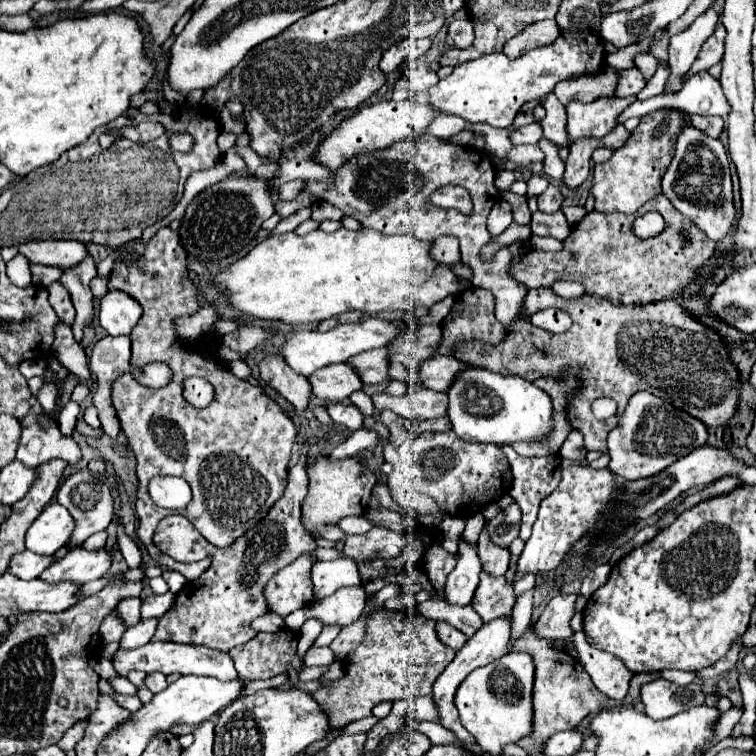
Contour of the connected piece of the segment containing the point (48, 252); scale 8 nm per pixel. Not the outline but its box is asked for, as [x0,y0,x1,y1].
[18,241,86,269]

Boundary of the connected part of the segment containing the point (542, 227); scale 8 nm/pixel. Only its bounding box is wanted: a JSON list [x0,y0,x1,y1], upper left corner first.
[530,211,570,241]

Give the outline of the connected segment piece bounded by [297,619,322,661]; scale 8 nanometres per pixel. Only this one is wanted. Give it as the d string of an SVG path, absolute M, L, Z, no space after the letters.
M308 619L308 621L302 625L297 646L298 655L300 655L302 661L304 661L306 651L310 648L310 645L312 645L312 641L320 635L320 631L322 631L322 625L320 625L320 621L316 621L316 619Z

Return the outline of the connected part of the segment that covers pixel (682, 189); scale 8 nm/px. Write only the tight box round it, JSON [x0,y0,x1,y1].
[662,123,736,243]

